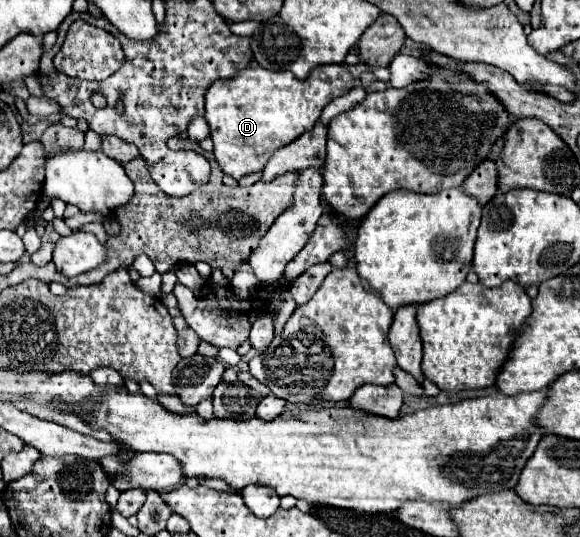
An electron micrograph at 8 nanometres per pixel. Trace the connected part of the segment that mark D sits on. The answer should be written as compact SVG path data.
M343 63L319 65L303 81L291 77L291 71L275 73L263 67L247 67L231 79L217 79L205 95L205 119L211 127L219 167L235 179L261 171L273 151L311 131L323 107L353 87L355 77Z

